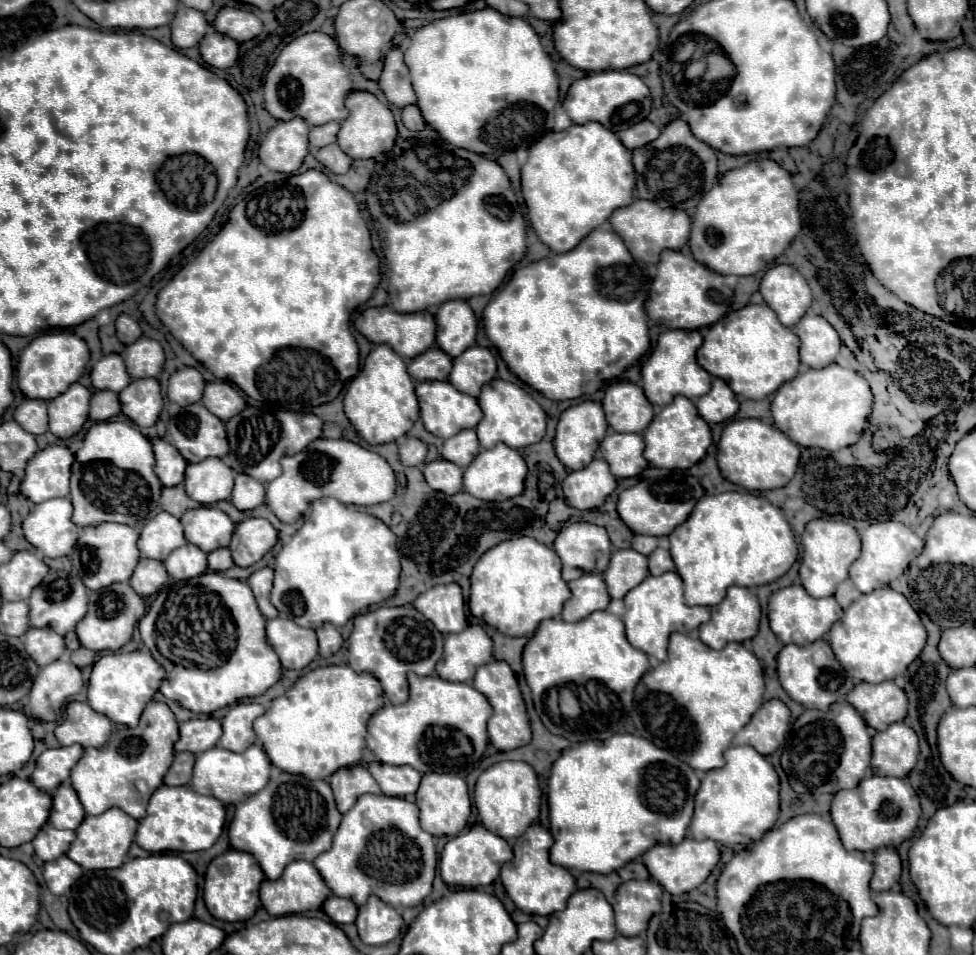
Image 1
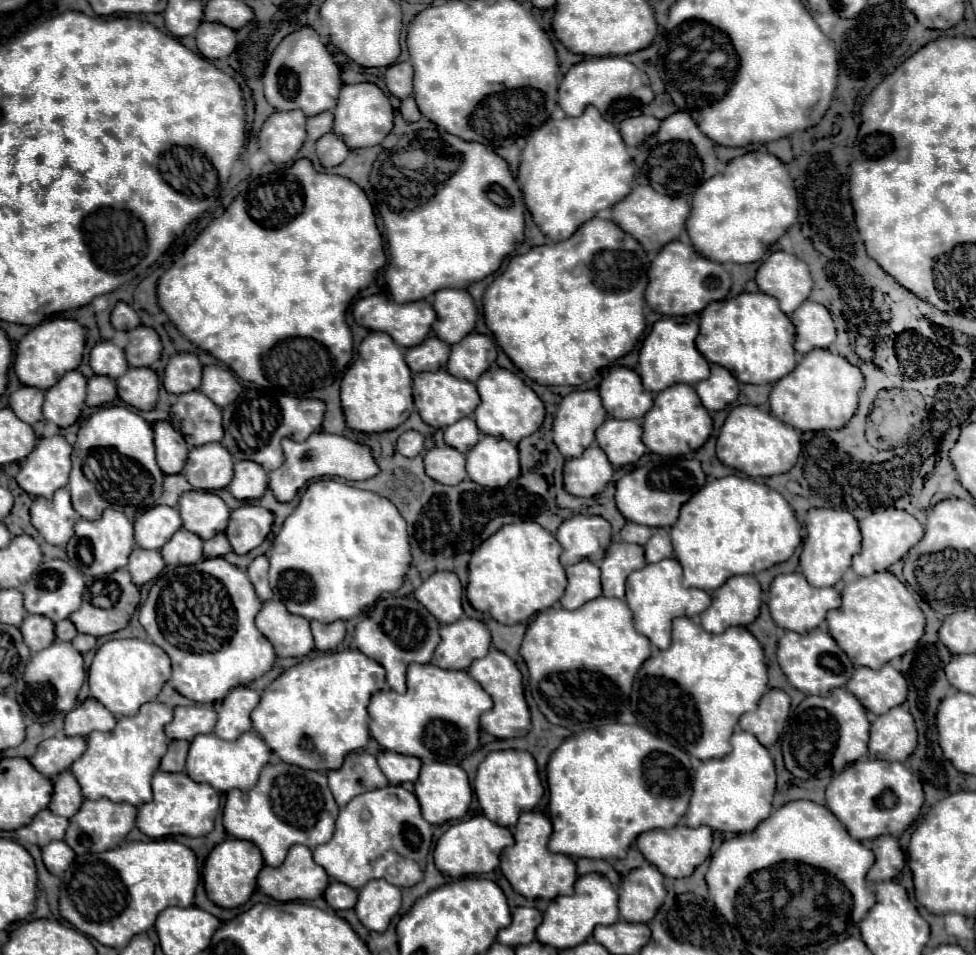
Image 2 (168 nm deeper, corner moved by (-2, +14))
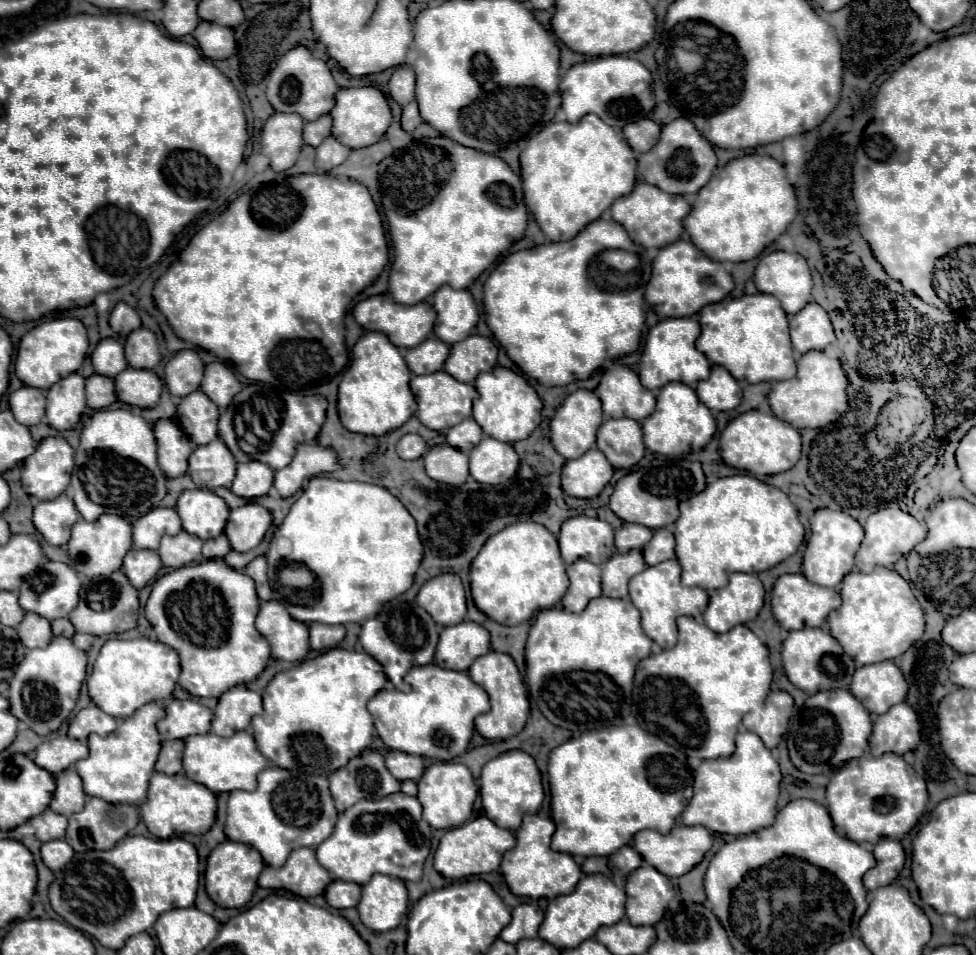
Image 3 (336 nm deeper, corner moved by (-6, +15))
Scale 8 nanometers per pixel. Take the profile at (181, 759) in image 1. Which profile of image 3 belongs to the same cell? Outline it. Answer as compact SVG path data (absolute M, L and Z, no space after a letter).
M166 740L162 744L162 750L156 762L156 770L164 774L180 774L182 754L184 754L184 740Z

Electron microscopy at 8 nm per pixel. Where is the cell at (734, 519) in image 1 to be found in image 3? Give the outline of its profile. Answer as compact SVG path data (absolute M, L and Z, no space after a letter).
M738 474L728 478L718 478L708 484L704 492L684 500L680 504L680 518L674 524L676 536L676 558L682 566L682 584L698 586L704 590L722 588L732 572L764 572L788 556L792 556L804 542L804 526L798 520L798 512L790 498L776 486L766 486L752 476Z

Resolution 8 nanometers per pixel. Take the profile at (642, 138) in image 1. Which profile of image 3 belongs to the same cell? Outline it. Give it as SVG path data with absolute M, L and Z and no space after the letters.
M642 118L638 122L624 126L624 138L634 152L650 150L660 136L660 124L650 118Z

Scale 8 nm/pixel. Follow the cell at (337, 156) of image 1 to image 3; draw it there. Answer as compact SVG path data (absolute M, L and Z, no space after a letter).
M328 136L318 148L316 148L316 168L318 172L330 172L332 168L340 166L350 154L350 148L344 148L334 136Z

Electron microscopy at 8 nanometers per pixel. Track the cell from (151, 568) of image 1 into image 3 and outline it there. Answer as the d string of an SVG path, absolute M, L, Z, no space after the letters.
M132 548L126 554L124 566L122 566L130 584L138 590L144 588L150 580L154 580L160 568L162 568L160 556L156 556L154 550L140 550L140 548Z

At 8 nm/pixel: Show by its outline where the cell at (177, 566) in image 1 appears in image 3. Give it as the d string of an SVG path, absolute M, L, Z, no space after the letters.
M180 532L176 536L164 536L158 548L158 554L164 566L182 568L186 564L202 562L202 540L188 532Z

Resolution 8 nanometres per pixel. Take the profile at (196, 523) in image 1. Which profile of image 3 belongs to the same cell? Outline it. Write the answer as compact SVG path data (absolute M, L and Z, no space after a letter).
M184 490L178 498L176 512L182 518L182 528L202 540L216 538L224 532L230 508L212 490Z

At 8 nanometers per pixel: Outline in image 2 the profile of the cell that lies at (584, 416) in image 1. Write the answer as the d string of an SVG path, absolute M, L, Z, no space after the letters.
M594 389L568 393L560 403L552 425L552 437L558 451L564 457L580 457L594 441L594 433L604 419L604 407Z

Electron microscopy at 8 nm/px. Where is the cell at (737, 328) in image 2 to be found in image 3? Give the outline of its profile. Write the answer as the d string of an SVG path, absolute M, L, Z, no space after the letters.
M744 294L740 298L726 298L708 304L698 314L702 334L696 348L708 356L710 362L720 364L736 376L742 384L758 384L770 380L788 380L796 376L794 350L788 336L788 318L780 302L770 294Z

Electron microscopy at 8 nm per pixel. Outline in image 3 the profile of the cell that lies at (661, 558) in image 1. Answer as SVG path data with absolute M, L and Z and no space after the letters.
M668 528L654 530L654 538L644 546L644 560L648 566L670 560L674 558L674 548L676 548L674 534Z

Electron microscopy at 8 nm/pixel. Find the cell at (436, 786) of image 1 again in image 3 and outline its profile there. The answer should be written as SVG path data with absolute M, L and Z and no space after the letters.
M436 762L430 764L424 770L424 776L418 780L418 800L424 808L424 820L432 826L432 828L452 828L452 826L460 826L464 824L470 814L472 814L472 804L478 796L478 786L470 774L470 770L464 764L456 764L456 762Z

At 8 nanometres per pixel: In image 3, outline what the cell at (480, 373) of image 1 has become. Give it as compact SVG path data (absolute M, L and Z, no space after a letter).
M472 334L460 344L452 344L452 352L444 364L444 370L460 382L474 382L480 372L496 368L498 346L480 334Z

